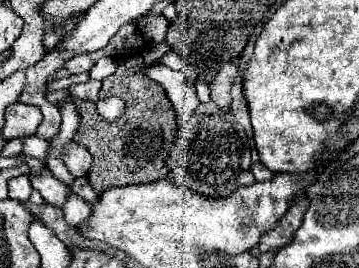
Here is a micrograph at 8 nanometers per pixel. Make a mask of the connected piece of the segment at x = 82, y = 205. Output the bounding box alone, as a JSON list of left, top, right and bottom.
[63,191,91,227]

